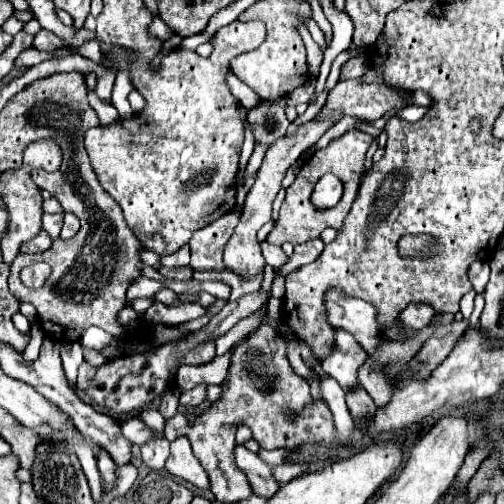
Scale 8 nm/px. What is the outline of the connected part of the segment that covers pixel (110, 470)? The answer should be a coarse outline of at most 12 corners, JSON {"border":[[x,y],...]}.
{"border":[[100,451],[98,469],[106,493],[116,487],[116,467],[108,453]]}

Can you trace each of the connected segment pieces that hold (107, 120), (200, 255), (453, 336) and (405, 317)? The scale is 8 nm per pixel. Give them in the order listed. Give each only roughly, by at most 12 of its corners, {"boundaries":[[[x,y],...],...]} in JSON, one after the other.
{"boundaries":[[[87,90],[90,106],[96,111],[102,125],[119,119],[112,104],[102,101],[96,93]],[[226,213],[190,239],[190,265],[224,269],[222,251],[236,215]],[[477,294],[470,319],[454,321],[445,337],[430,337],[419,350],[424,365],[410,381],[425,381],[454,348],[485,306]],[[410,303],[398,317],[408,329],[424,329],[436,313]]]}

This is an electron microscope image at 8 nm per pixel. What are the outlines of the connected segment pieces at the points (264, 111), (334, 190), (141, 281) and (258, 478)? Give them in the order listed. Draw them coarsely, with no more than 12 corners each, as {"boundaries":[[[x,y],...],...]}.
{"boundaries":[[[260,101],[248,111],[256,145],[282,139],[286,103]],[[324,175],[312,191],[316,209],[334,207],[342,197],[342,181]],[[138,277],[126,291],[126,307],[138,297],[154,299],[166,285]],[[236,445],[236,467],[252,491],[272,497],[278,483],[256,453]]]}

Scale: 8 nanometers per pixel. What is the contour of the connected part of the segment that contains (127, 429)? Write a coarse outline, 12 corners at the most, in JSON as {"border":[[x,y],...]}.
{"border":[[140,419],[122,425],[122,435],[142,445],[150,439],[150,431]]}

